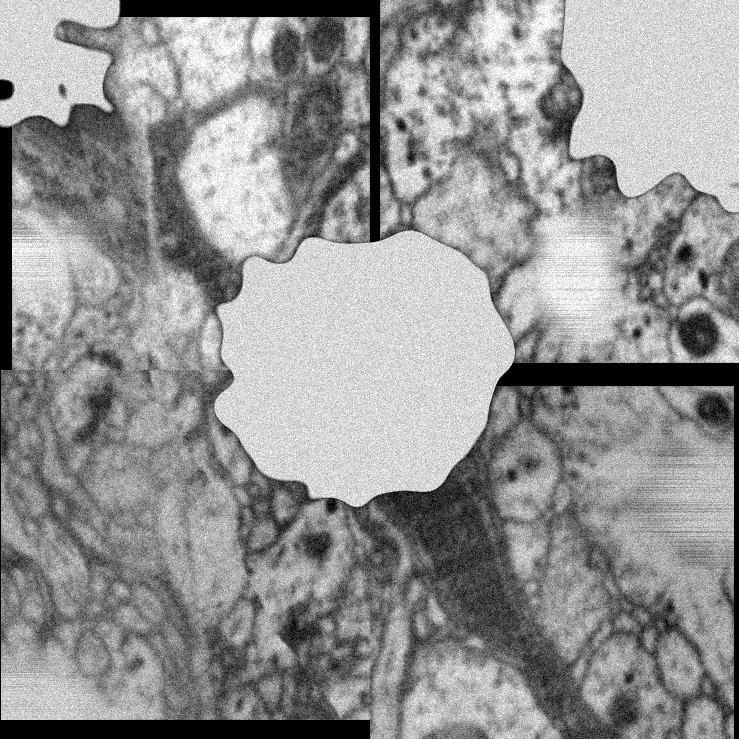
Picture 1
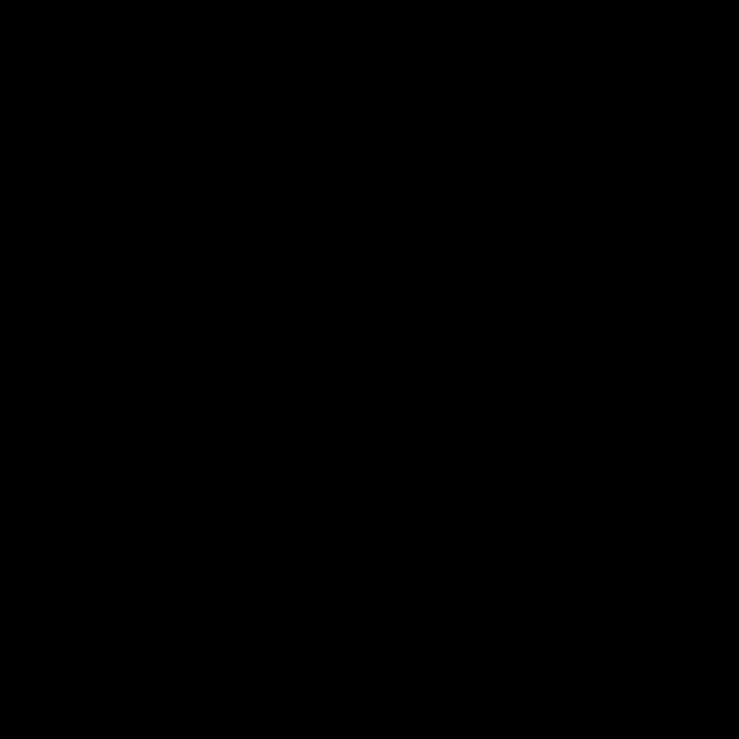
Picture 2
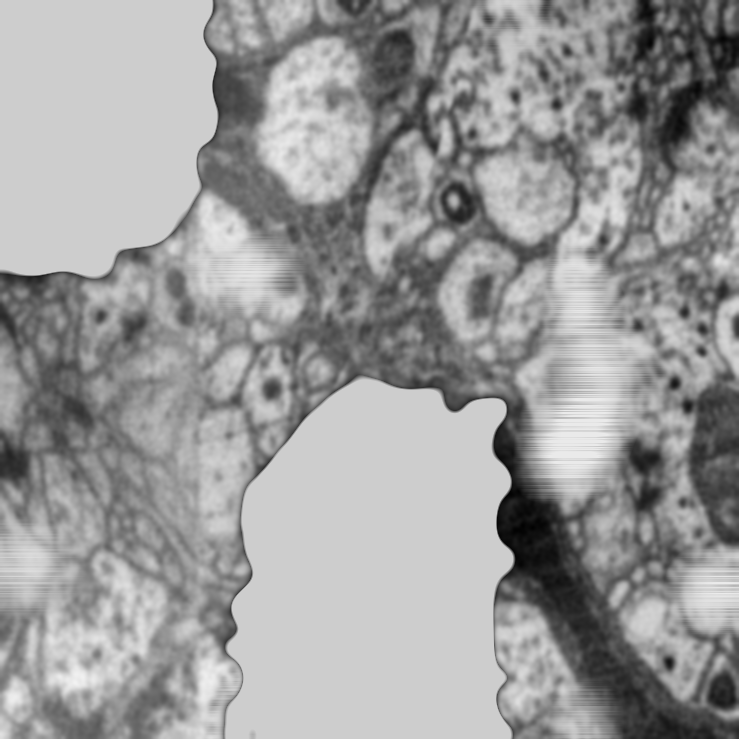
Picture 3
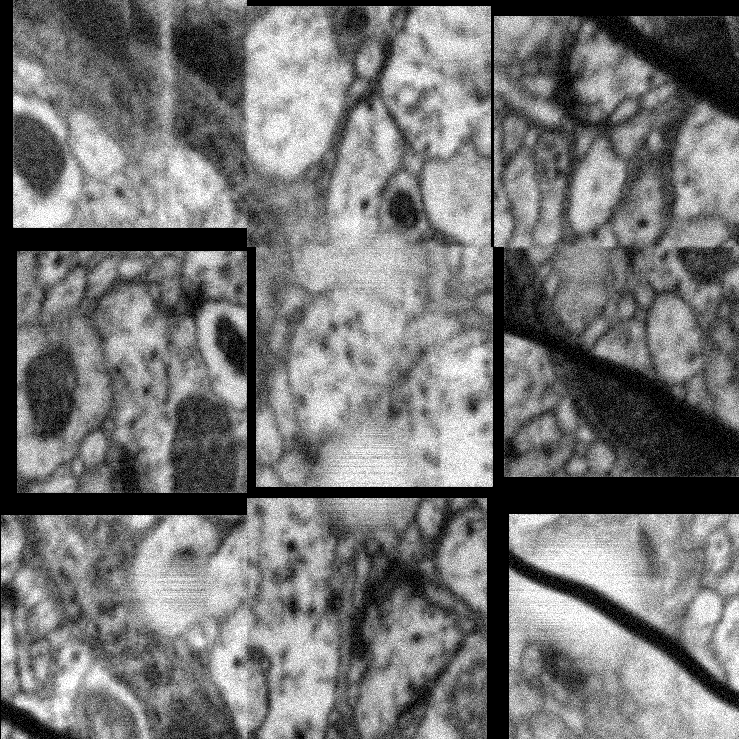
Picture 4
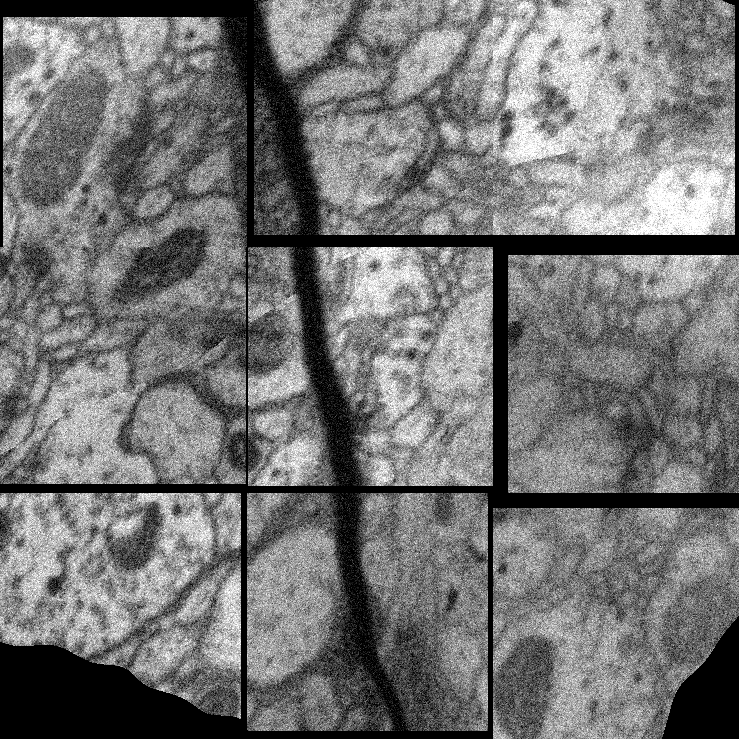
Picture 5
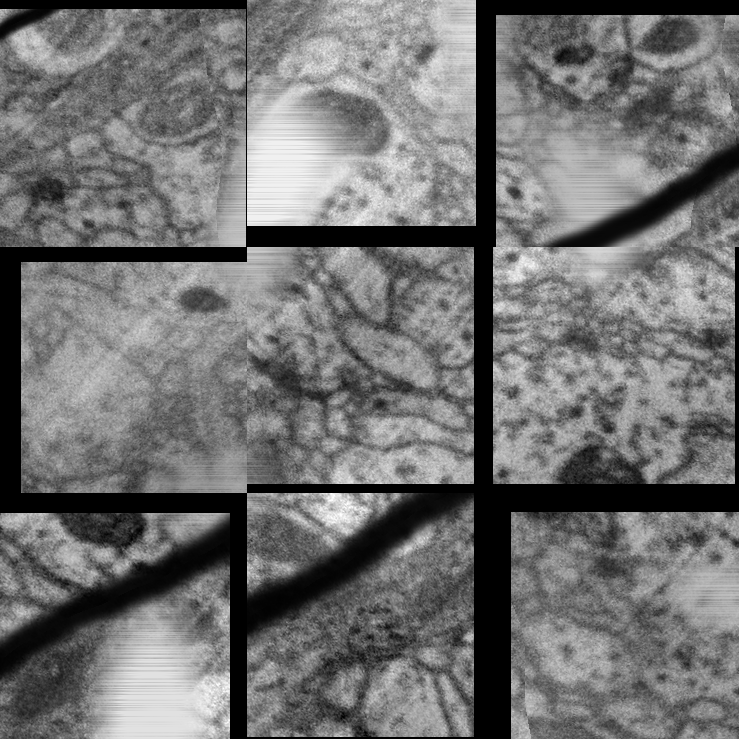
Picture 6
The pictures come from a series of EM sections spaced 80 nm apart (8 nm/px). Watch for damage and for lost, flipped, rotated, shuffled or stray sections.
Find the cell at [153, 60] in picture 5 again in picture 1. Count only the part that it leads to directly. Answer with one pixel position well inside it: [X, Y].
[682, 669]

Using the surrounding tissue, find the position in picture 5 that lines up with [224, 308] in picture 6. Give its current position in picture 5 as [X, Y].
[522, 322]

